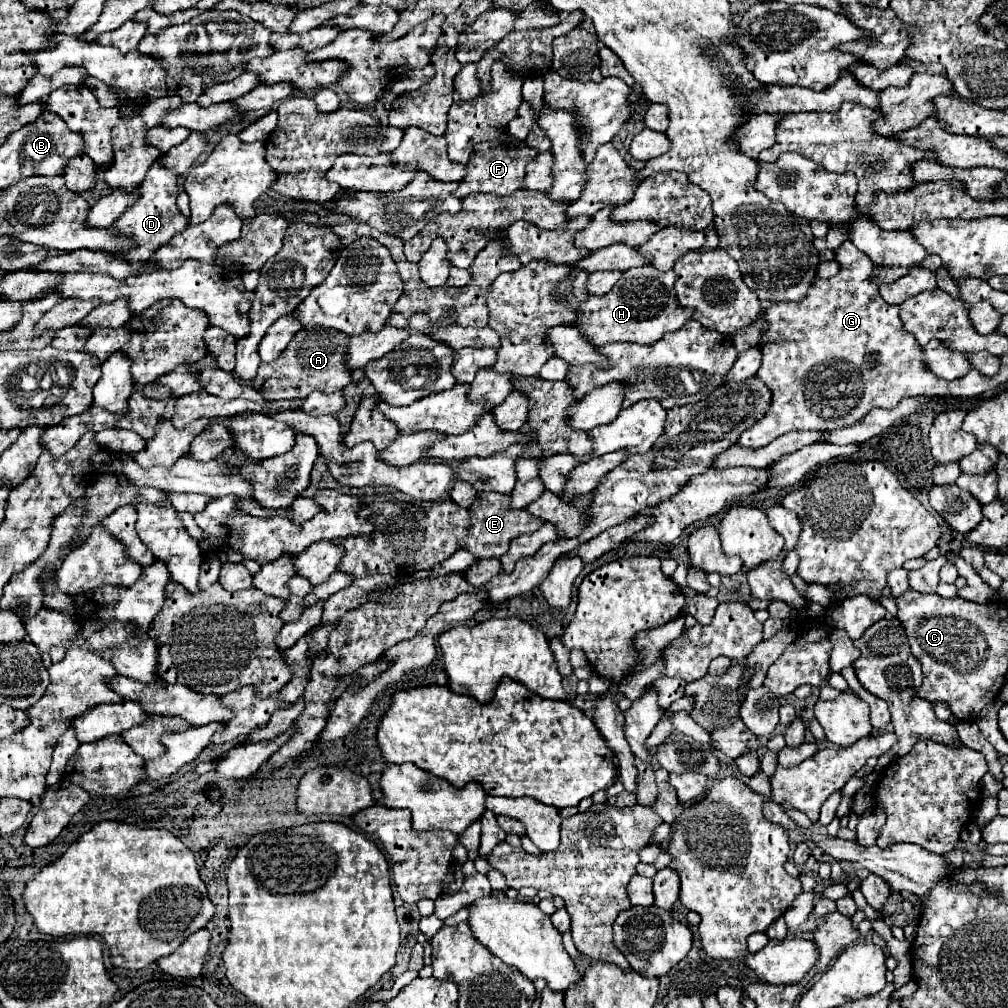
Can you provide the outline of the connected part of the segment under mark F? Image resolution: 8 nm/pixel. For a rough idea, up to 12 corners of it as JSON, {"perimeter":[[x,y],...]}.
{"perimeter":[[481,142],[471,152],[457,198],[507,196],[523,186],[537,150]]}

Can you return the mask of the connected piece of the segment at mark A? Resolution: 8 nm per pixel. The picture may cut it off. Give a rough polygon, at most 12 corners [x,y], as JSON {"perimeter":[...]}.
{"perimeter":[[299,330],[253,388],[265,400],[337,392],[351,382],[349,336]]}

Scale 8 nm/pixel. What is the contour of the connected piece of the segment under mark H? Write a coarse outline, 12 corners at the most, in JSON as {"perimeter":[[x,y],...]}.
{"perimeter":[[629,268],[573,324],[597,346],[679,330],[675,272]]}

